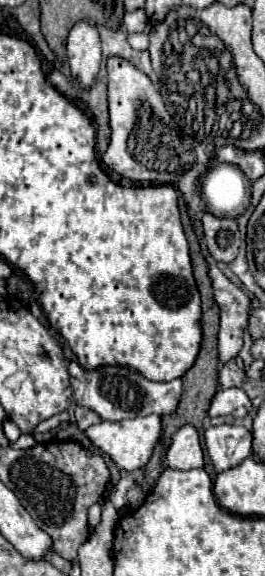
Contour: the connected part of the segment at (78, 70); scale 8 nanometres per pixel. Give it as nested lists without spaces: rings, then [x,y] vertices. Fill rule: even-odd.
[[[79,21],[71,27],[67,37],[67,57],[75,79],[83,87],[91,87],[101,67],[101,37],[97,25]]]

